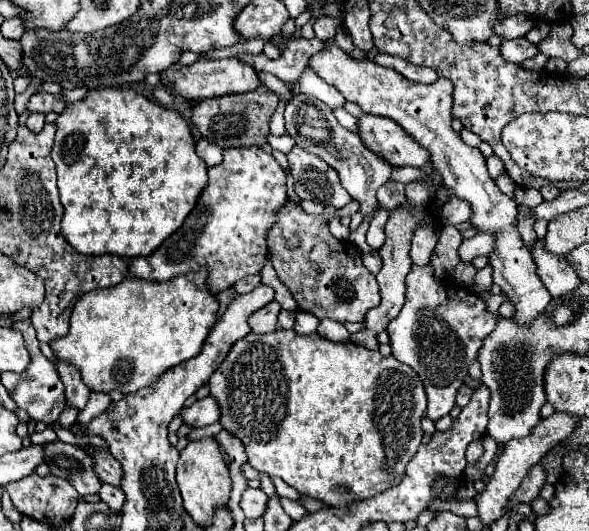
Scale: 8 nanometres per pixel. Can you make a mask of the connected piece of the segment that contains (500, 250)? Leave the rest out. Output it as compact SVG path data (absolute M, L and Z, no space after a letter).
M321 17L315 23L315 37L329 43L329 47L311 57L309 67L329 85L333 85L347 101L357 103L363 113L383 115L401 125L401 129L411 135L423 149L429 151L429 161L433 171L437 171L443 179L443 185L455 193L455 197L467 201L471 205L469 223L479 233L495 233L497 243L489 253L489 263L493 267L493 283L501 287L507 299L515 305L513 321L519 325L529 325L537 315L545 311L551 301L549 291L541 285L541 279L535 273L535 263L527 247L521 243L521 235L517 231L517 203L503 195L495 181L489 177L485 167L485 157L479 149L469 147L455 135L451 127L451 105L453 105L453 83L449 79L437 79L431 85L411 83L397 71L389 67L375 65L373 61L355 61L345 51L341 51L333 37L335 27L339 27L339 19Z

